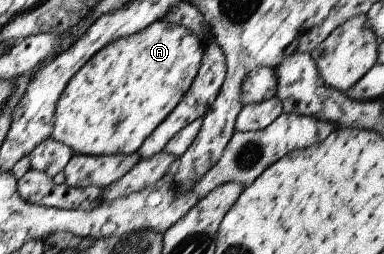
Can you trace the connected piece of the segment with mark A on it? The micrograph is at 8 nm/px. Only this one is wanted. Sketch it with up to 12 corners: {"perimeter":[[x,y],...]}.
{"perimeter":[[164,20],[107,44],[62,91],[51,137],[136,153],[203,47]]}

